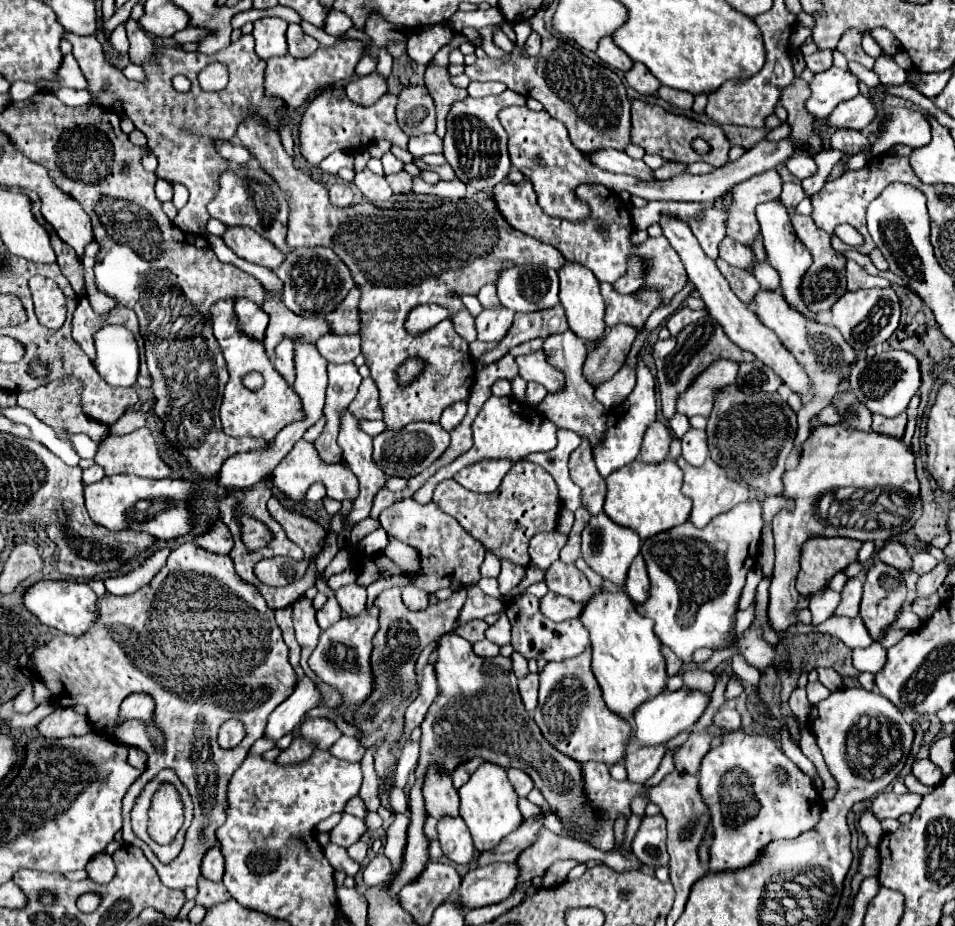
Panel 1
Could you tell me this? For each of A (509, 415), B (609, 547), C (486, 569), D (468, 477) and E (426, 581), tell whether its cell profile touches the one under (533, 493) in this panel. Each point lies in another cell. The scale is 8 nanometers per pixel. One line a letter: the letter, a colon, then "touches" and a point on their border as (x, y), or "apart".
A: touches (437, 484)
B: apart
C: touches (494, 555)
D: touches (483, 492)
E: touches (460, 524)

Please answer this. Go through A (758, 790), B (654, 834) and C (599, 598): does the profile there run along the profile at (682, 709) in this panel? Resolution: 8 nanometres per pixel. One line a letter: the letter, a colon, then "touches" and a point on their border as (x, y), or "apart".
A: apart
B: apart
C: touches (646, 701)

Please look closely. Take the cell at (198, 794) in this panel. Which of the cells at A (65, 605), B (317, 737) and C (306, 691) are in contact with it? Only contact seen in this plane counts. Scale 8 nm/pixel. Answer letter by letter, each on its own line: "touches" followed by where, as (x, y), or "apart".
A: touches (89, 627)
B: apart
C: touches (277, 706)

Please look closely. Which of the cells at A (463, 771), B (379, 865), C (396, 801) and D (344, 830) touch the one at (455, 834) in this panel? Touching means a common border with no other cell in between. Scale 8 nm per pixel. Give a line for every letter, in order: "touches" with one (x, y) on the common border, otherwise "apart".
A: apart
B: apart
C: apart
D: apart

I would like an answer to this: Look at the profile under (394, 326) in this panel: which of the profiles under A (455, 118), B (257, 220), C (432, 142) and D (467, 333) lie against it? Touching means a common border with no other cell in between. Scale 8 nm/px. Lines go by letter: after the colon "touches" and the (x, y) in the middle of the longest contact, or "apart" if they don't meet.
A: touches (478, 190)
B: touches (284, 196)
C: apart
D: touches (455, 328)

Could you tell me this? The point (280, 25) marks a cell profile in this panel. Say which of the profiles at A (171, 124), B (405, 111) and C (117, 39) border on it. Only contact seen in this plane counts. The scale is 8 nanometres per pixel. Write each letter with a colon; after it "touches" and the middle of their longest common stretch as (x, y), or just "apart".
A: touches (255, 50)
B: apart
C: apart

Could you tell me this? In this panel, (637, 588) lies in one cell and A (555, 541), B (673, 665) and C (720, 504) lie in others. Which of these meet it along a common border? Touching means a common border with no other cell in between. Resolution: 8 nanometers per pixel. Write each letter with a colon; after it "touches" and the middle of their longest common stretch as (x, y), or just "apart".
A: apart
B: apart
C: apart

